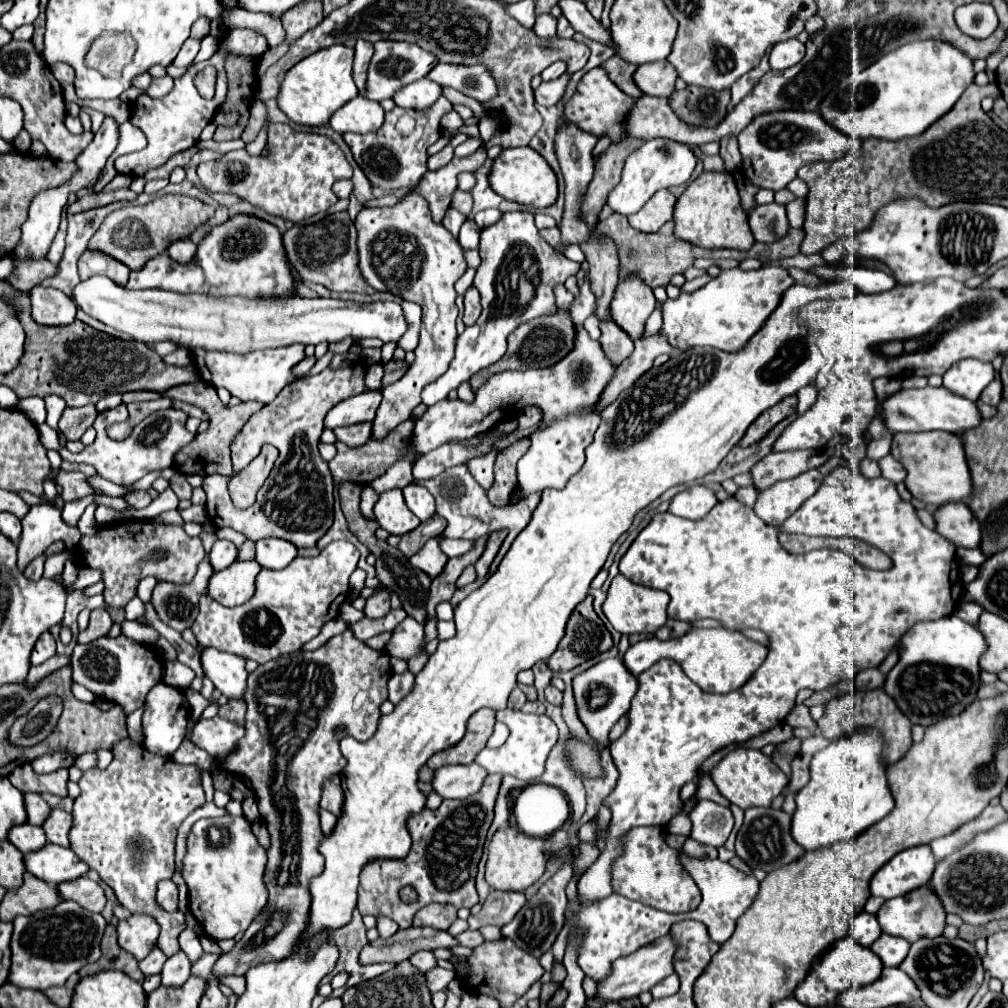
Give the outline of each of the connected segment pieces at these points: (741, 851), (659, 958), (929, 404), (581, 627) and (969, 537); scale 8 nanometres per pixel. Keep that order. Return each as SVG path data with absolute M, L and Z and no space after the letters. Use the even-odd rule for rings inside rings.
M758 806L746 810L744 824L736 836L736 854L750 868L762 868L766 872L772 872L804 856L804 852L806 850L800 844L796 844L796 840L792 838L792 816L788 812L774 808L758 808Z
M662 936L658 938L654 944L648 944L644 948L640 948L638 952L618 958L612 968L610 974L606 978L602 978L600 982L596 982L596 994L592 998L596 1000L604 1000L604 1002L620 1002L620 1000L628 1000L628 998L636 998L642 992L648 992L654 984L658 984L660 980L664 980L674 968L672 968L672 956L674 956L674 942L670 936Z
M920 388L920 390L898 390L884 400L882 408L884 422L892 432L924 432L924 430L946 430L946 432L966 432L982 424L982 414L978 406L962 398L948 388Z
M586 596L576 606L576 612L572 612L564 640L560 640L558 650L548 658L548 666L554 672L572 670L614 646L610 632L592 608L592 600L592 596Z
M946 504L936 510L936 530L948 538L954 546L980 548L982 530L980 522L968 508L968 504Z

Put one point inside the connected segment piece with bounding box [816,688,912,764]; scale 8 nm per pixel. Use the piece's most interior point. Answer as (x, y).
(875, 708)

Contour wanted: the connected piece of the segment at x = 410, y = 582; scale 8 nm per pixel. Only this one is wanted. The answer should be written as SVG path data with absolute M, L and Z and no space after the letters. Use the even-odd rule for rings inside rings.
M342 482L340 484L340 504L342 504L342 512L346 514L346 520L348 520L348 524L350 524L350 532L376 556L376 564L374 564L374 568L376 568L376 576L378 576L378 580L384 584L384 586L388 586L392 592L396 592L398 596L400 596L400 602L402 602L402 608L406 610L406 614L408 616L412 616L414 620L418 620L420 624L424 624L426 622L426 618L428 618L428 614L426 614L426 604L428 604L428 596L430 596L430 578L426 576L426 572L422 572L422 570L418 570L418 568L414 568L410 562L408 562L408 558L398 550L398 548L392 548L388 542L382 542L382 540L378 540L376 538L376 534L374 534L374 520L370 522L370 520L364 520L362 516L360 516L360 508L358 508L358 504L360 504L360 494L362 494L362 486L358 486L358 484L352 484L352 482Z

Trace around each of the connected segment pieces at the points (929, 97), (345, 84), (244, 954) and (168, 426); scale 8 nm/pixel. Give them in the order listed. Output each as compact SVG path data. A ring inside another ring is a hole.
M914 40L876 60L872 66L862 70L858 78L850 80L848 76L846 80L842 80L840 86L824 98L824 104L820 104L820 114L824 116L824 120L828 120L836 128L840 128L840 132L852 138L876 136L884 140L900 140L906 136L918 136L938 118L950 112L966 86L974 82L974 76L974 60L962 50L942 40Z
M330 46L300 60L292 70L288 70L282 82L278 94L280 110L286 112L286 116L296 124L304 126L328 124L330 116L338 108L342 108L346 102L358 96L358 88L352 78L352 62L354 62L354 52L348 46Z
M350 628L342 634L330 638L324 646L314 652L292 652L278 656L262 666L258 666L248 676L248 692L246 692L246 736L240 740L240 748L232 752L232 758L224 764L230 774L248 776L252 780L252 790L258 800L260 816L264 818L272 846L268 848L268 866L264 882L268 884L268 906L256 916L244 936L234 944L234 948L226 954L220 954L216 964L212 966L212 974L220 980L230 974L246 974L248 968L286 960L296 952L310 918L312 894L310 880L324 872L324 856L318 846L324 838L320 828L320 796L324 782L340 776L344 766L348 764L342 752L338 750L338 738L332 734L336 726L344 726L348 736L354 736L360 742L370 740L380 722L380 704L388 698L388 680L392 676L392 664L386 650L374 650L366 646L366 642L358 640Z
M124 404L112 408L112 410L106 410L106 412L100 412L98 418L96 418L96 442L86 446L84 452L80 454L68 454L68 450L64 446L60 446L57 432L49 427L46 423L41 424L38 427L40 432L40 441L43 446L46 446L48 450L50 448L56 448L60 450L62 458L64 460L82 460L84 464L92 464L96 468L96 472L114 482L114 484L120 484L120 486L132 486L136 480L140 480L142 476L146 476L148 472L152 470L160 470L160 468L168 468L168 466L174 466L174 456L194 440L194 434L190 434L186 428L184 428L184 422L186 422L186 414L182 410L174 410L174 408L168 408L168 410L162 410L162 412L154 412L150 416L146 416L140 424L136 424L130 432L130 436L126 440L112 440L108 434L106 434L106 428L112 426L114 422L126 422L130 416L128 416L128 410Z

